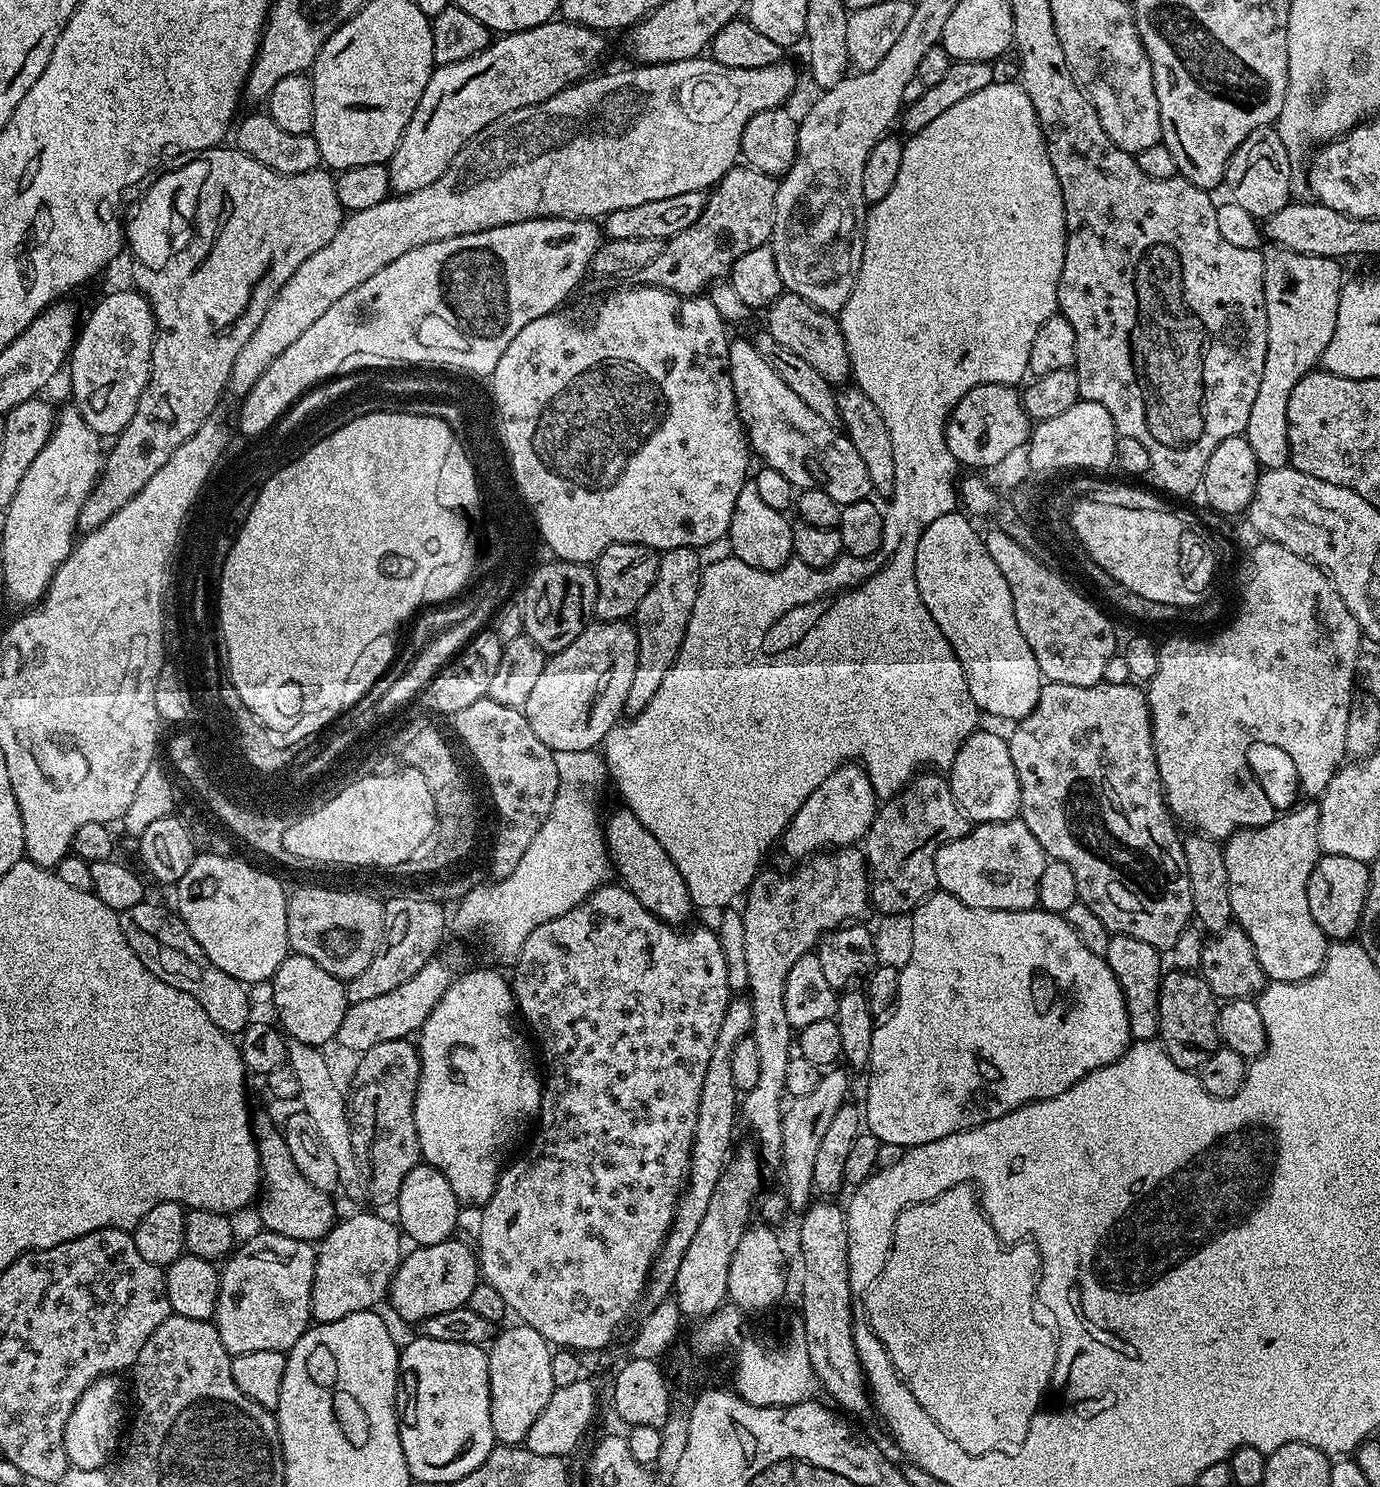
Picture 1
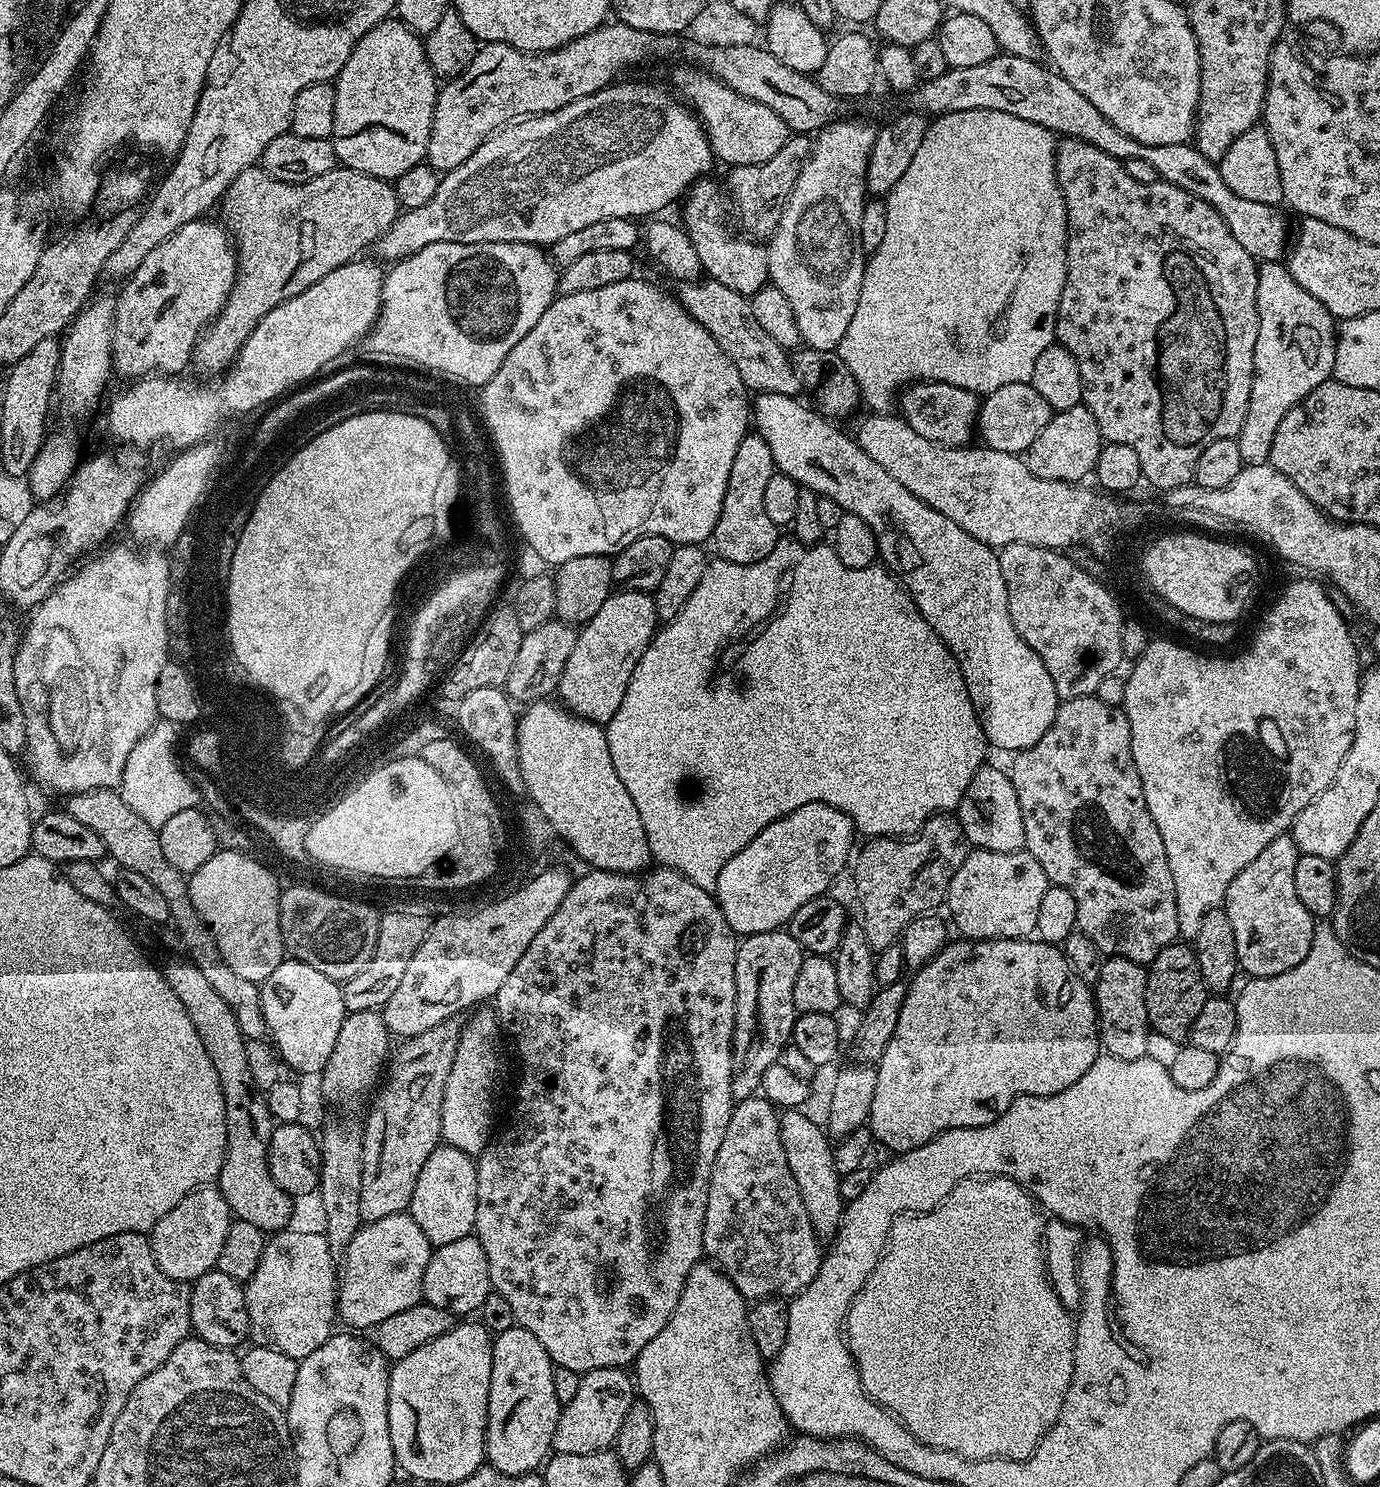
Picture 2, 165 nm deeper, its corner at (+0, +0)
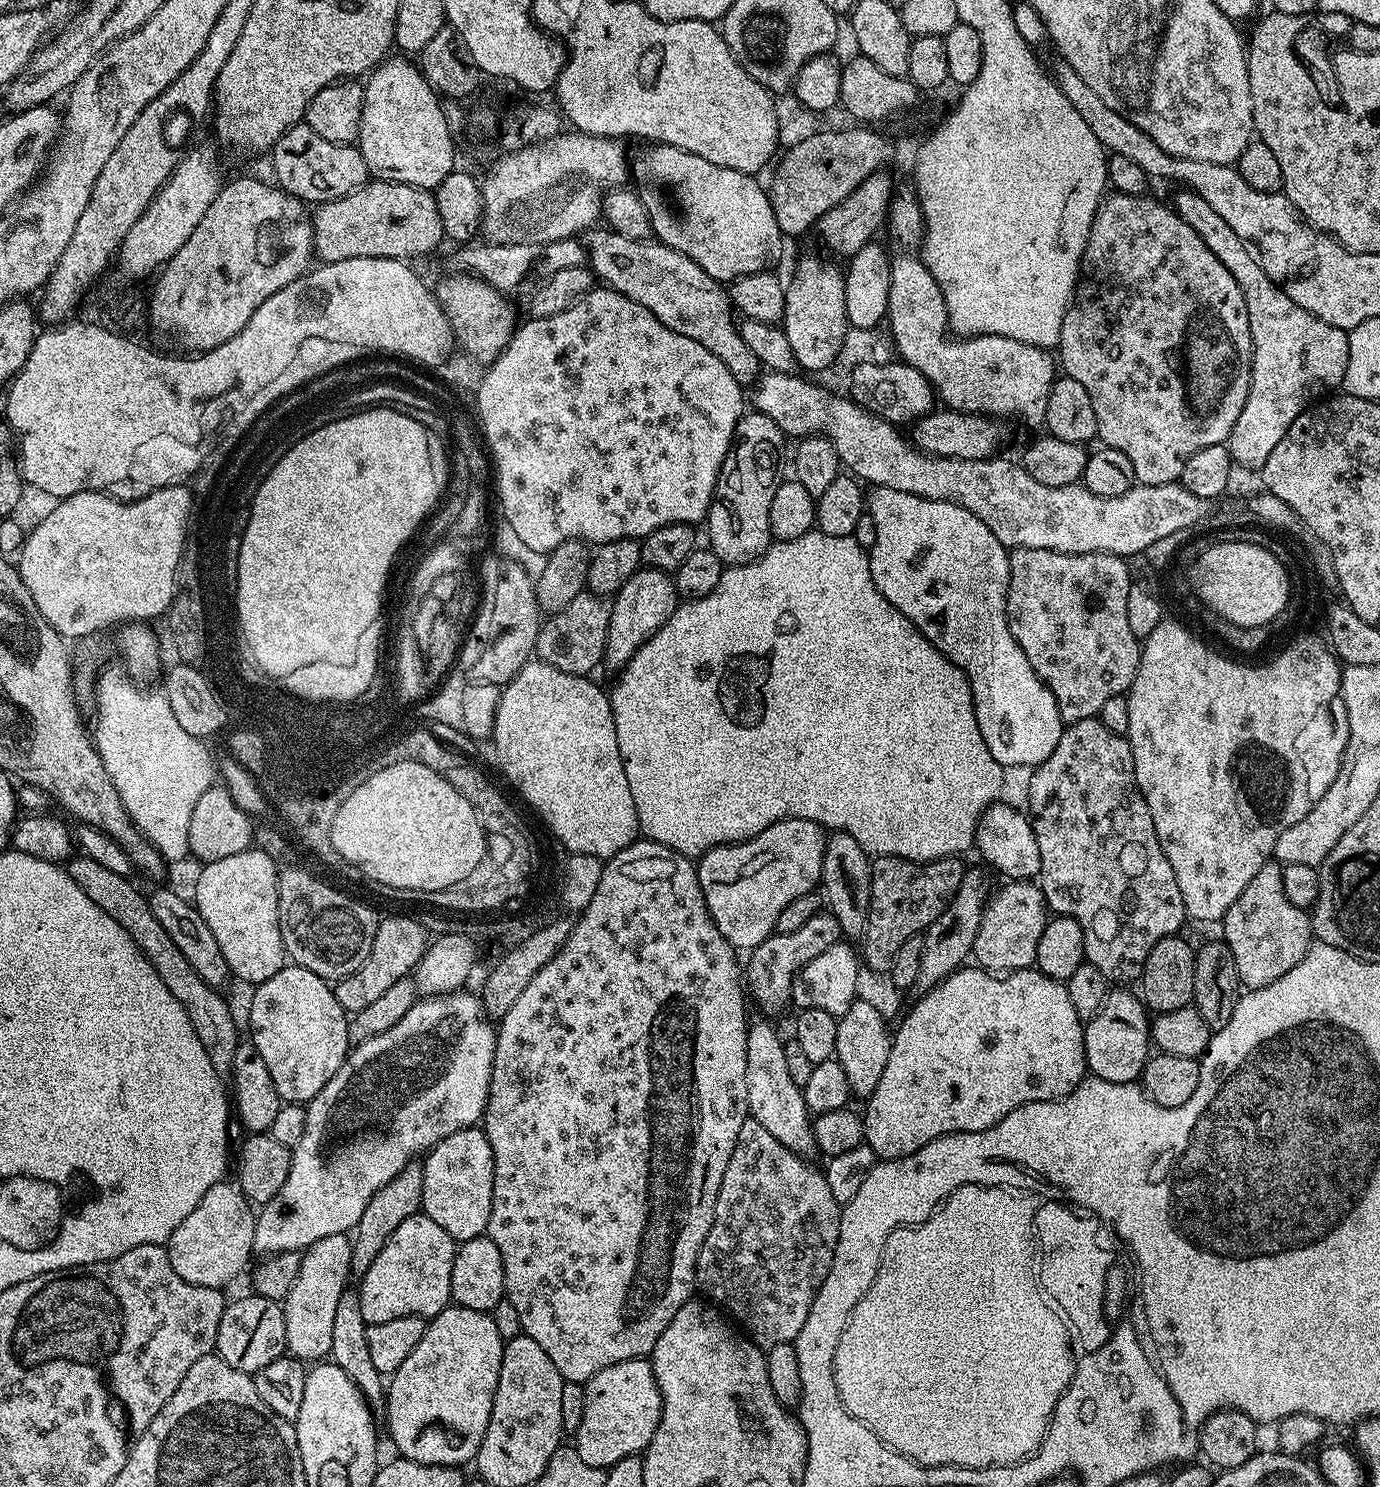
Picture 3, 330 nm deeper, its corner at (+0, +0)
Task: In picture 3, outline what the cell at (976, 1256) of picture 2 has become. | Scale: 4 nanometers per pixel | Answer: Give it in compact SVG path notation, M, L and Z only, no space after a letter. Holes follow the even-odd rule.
M963 1184L948 1195L947 1200L930 1218L926 1218L921 1224L896 1228L890 1238L886 1238L878 1274L870 1290L866 1290L866 1294L862 1294L862 1298L854 1306L846 1330L842 1330L842 1338L838 1338L838 1350L834 1354L832 1365L842 1406L898 1454L926 1466L1005 1468L1007 1464L1019 1464L1021 1460L1028 1459L1040 1448L1054 1410L1076 1373L1077 1349L1064 1316L1053 1307L1042 1291L1037 1265L1030 1256L1029 1225L1035 1224L1037 1207L1037 1197L1032 1194L1021 1194L1003 1186Z

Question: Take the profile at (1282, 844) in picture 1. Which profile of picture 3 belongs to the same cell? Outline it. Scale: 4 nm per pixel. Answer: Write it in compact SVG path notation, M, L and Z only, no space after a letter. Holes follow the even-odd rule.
M1279 863L1264 864L1262 870L1250 878L1246 890L1238 894L1234 906L1226 910L1222 921L1222 939L1230 946L1230 954L1234 954L1234 966L1238 966L1241 985L1248 990L1278 982L1282 974L1294 970L1294 966L1302 962L1314 944L1309 913L1286 898L1286 889L1282 887L1283 873Z

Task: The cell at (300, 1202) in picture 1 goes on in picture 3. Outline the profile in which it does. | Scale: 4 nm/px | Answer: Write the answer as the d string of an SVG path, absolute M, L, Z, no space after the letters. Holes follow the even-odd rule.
M83 854L67 861L66 871L68 877L84 891L86 898L90 898L90 902L94 902L94 906L106 910L106 914L110 914L110 918L114 918L114 922L118 922L118 926L122 926L122 930L126 930L126 934L130 934L130 938L142 950L142 954L148 959L150 966L154 966L158 978L162 978L162 982L166 982L166 990L170 990L170 994L174 994L174 998L178 998L178 1002L182 1002L182 1006L190 1018L190 1026L194 1026L194 1034L198 1034L198 1038L202 1038L206 1058L210 1058L214 1070L221 1074L231 1073L234 1050L242 1042L242 1036L236 1029L236 1016L232 1013L231 1006L220 997L221 993L217 989L211 988L200 977L198 970L194 970L194 966L190 966L190 962L186 962L182 950L178 950L178 946L174 946L170 934L166 934L165 928L158 923L158 918L154 918L148 905L148 896L140 893L131 884L133 881L129 877L114 874L114 870L106 870L106 866L101 866L98 861L91 860L89 856Z

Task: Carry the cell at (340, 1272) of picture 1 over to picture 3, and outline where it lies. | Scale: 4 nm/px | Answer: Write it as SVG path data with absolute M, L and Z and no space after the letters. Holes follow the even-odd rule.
M417 1214L406 1218L394 1234L378 1250L378 1258L370 1262L370 1270L359 1277L358 1291L362 1318L369 1324L390 1322L407 1316L437 1316L452 1300L450 1274L454 1274L457 1241L453 1240L434 1218Z

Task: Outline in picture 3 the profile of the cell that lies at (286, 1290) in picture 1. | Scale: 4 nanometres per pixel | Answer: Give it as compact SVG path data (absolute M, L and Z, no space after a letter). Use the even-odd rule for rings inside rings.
M345 1233L330 1234L330 1238L322 1238L314 1242L303 1253L301 1268L296 1281L282 1301L286 1318L286 1348L291 1355L301 1362L320 1362L331 1353L330 1338L334 1338L334 1310L338 1310L338 1298L346 1290L344 1284L352 1276L352 1242Z

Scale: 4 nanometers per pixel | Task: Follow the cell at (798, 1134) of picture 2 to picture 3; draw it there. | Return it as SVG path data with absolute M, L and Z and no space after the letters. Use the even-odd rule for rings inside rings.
M753 1019L748 1025L746 1038L746 1094L748 1095L748 1115L757 1120L782 1146L786 1146L796 1155L812 1158L817 1155L816 1139L812 1133L813 1117L804 1101L801 1085L790 1078L790 1069L786 1066L785 1041L780 1040L771 1019Z

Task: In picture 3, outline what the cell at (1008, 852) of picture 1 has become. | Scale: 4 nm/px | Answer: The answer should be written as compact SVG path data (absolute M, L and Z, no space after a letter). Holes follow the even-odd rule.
M1013 880L1005 885L1005 888L997 887L985 904L972 947L975 963L993 974L1007 974L1033 967L1038 954L1038 938L1042 938L1044 925L1050 919L1039 883Z

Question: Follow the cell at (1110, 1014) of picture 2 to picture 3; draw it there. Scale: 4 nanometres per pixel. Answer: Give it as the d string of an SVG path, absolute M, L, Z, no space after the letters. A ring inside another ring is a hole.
M1109 991L1104 1005L1084 1026L1084 1049L1086 1050L1088 1072L1106 1082L1131 1084L1139 1081L1144 1074L1144 1064L1150 1059L1148 1048L1150 1049L1150 1012L1143 999L1137 993L1135 996L1132 992Z

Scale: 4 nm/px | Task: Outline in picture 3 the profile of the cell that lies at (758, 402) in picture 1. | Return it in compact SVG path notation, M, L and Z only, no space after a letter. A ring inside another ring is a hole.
M877 487L872 493L866 504L866 512L867 515L871 516L876 527L876 541L870 549L868 558L870 574L874 578L874 586L878 586L882 598L886 598L886 602L890 602L890 606L894 606L901 612L946 659L954 662L964 671L968 679L968 685L972 687L972 701L977 713L986 718L988 749L990 754L994 754L997 762L1008 770L1024 767L1027 769L1029 766L1040 764L1050 754L1054 754L1054 746L1058 744L1058 738L1064 732L1066 725L1060 719L1060 711L1056 705L1054 694L1050 694L1050 690L1040 681L1038 674L1034 674L1034 666L1030 666L1030 662L1026 662L1026 654L1022 654L1022 646L1018 646L1014 634L1010 634L1010 626L1008 625L1009 549L1005 548L1002 542L998 542L998 538L994 538L994 534L990 534L990 526L986 526L986 522L974 518L974 514L970 514L970 510L966 510L962 506L942 502L941 500L927 500L921 496L906 494L902 490L890 490L889 488Z

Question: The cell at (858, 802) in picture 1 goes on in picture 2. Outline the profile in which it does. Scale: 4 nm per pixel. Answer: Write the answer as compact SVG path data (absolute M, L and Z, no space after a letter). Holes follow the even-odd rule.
M822 802L799 806L784 819L766 826L718 874L716 904L733 933L743 938L783 929L798 906L806 906L810 898L818 898L831 889L828 887L853 855L852 839L857 836L846 813Z

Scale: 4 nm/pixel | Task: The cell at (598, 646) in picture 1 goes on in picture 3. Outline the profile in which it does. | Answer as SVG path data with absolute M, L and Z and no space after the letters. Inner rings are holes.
M647 566L641 567L632 573L631 578L623 584L620 589L614 593L614 599L611 601L612 614L610 616L610 630L608 631L608 642L604 647L603 667L616 668L623 670L627 664L634 658L634 654L640 649L650 637L661 628L674 614L678 603L678 584L675 584L673 577L667 572L660 572L657 568Z

